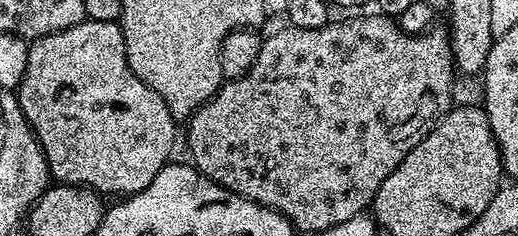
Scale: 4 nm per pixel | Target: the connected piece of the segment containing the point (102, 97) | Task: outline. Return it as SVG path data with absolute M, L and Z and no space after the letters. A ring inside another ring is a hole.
M85 19L74 27L35 38L28 47L26 75L18 90L18 100L48 161L49 174L61 185L83 185L101 195L141 193L154 183L154 175L169 164L168 156L176 145L177 118L170 115L162 95L146 87L130 71L124 36L114 21Z

